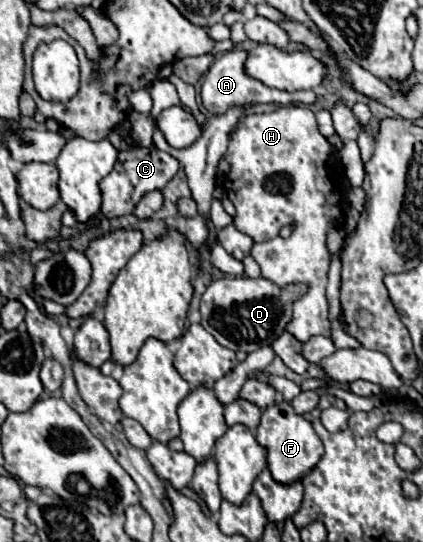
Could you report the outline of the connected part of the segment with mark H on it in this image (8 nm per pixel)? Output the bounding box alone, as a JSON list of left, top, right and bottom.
[223,104,351,342]

